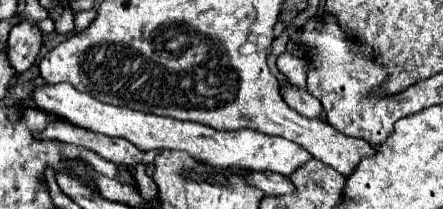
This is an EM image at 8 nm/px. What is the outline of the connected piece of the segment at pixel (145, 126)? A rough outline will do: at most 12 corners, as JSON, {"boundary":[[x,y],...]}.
{"boundary":[[43,85],[35,103],[139,151],[181,149],[201,163],[289,177],[297,143],[215,131]]}

